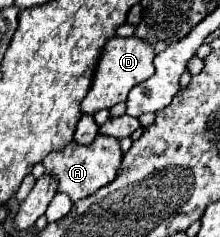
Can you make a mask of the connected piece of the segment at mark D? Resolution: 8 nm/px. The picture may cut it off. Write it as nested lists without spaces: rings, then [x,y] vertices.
[[[111,37],[105,43],[103,53],[101,53],[101,57],[97,61],[91,89],[89,89],[87,97],[81,101],[81,111],[93,115],[93,113],[97,113],[101,109],[111,109],[113,105],[117,105],[121,101],[127,101],[127,93],[137,83],[143,83],[145,79],[149,79],[153,75],[153,71],[155,71],[153,59],[155,59],[153,47],[143,43],[141,39],[137,39],[137,37],[127,37],[127,39]]]

